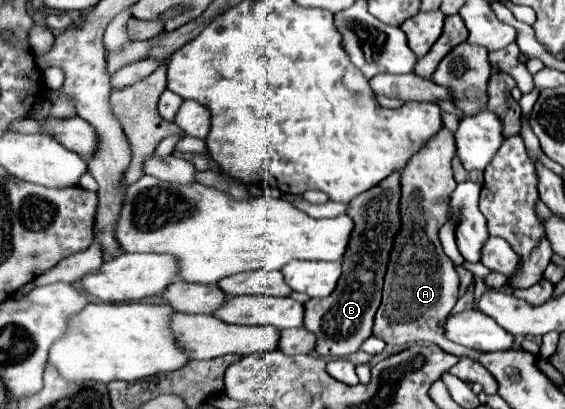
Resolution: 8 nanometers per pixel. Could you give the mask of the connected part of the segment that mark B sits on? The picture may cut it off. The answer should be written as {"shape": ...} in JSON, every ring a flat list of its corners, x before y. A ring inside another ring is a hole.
{"shape":[[392,172,388,178,384,178,384,182,372,186,364,194,358,194,348,204,346,214,352,218,354,228,352,228,352,238,348,242,348,250,344,252,344,258,342,258,340,282,328,298,310,298,304,304,304,328,312,330,312,334,316,334,316,352,320,356,352,354,372,334,372,322,374,322,374,314,380,306,388,258,390,258,390,252,394,246,394,238,400,232,400,172]]}

